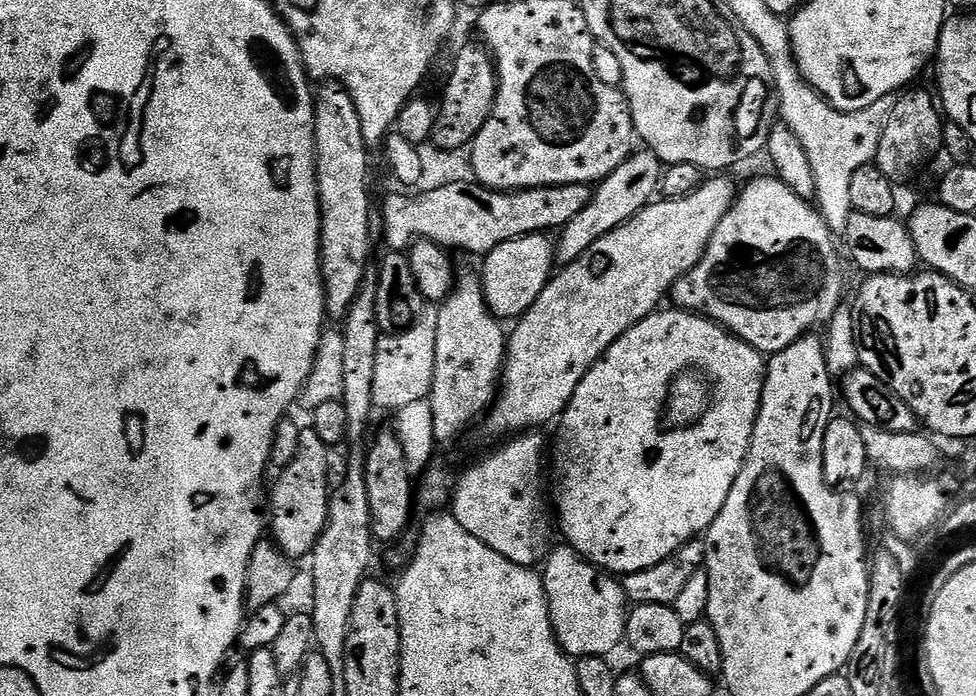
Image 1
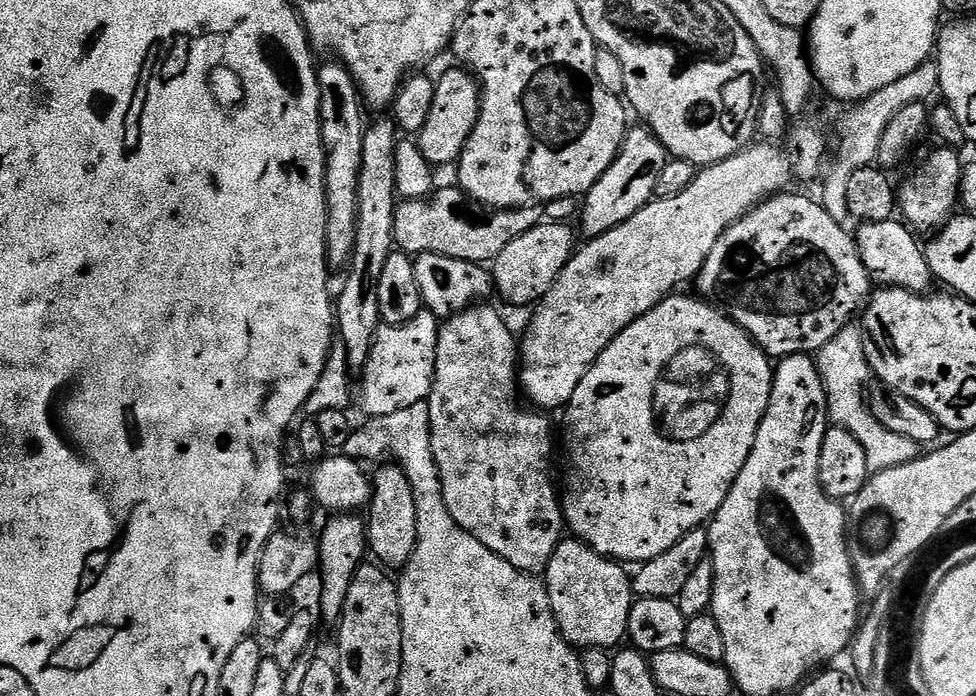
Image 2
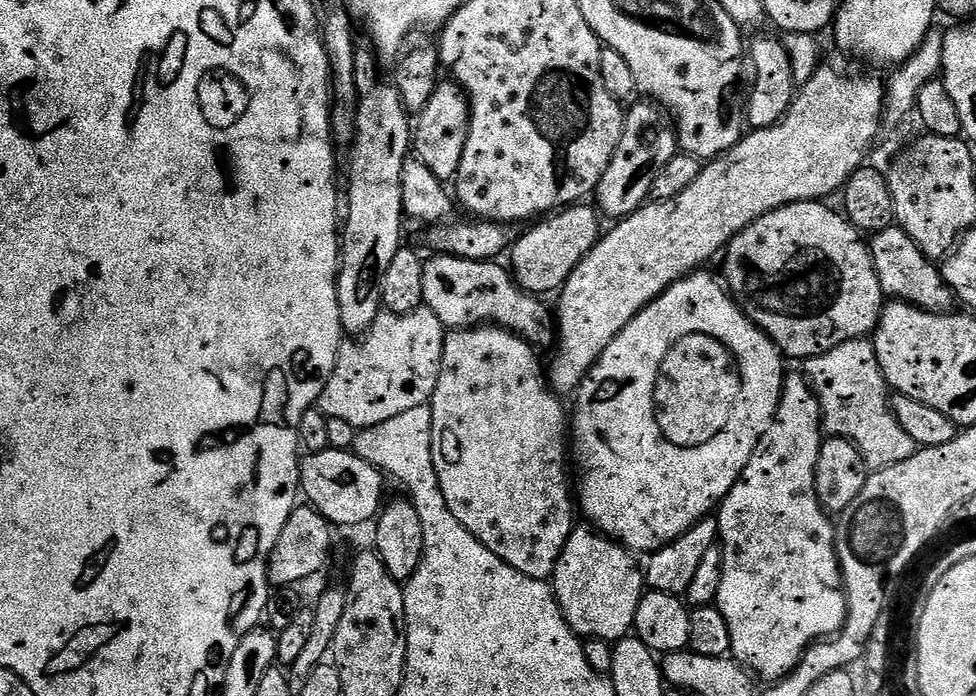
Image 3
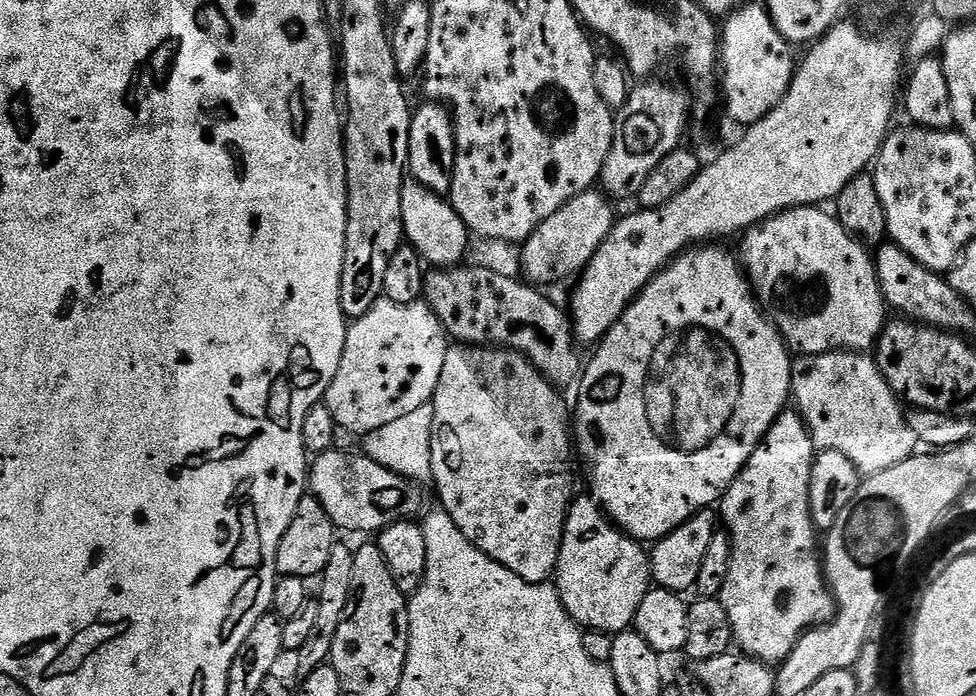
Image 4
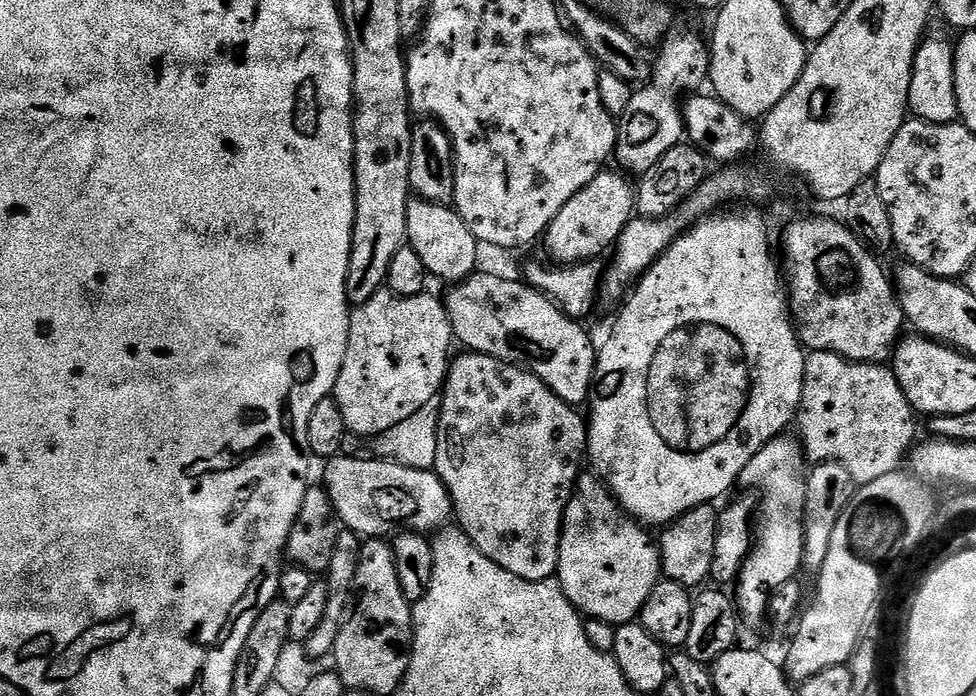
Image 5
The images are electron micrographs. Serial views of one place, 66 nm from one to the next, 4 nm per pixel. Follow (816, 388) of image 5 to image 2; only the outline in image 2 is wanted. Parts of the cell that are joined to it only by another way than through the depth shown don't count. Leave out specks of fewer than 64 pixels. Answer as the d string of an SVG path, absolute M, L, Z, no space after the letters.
M849 326L838 330L838 334L834 334L834 338L830 338L830 342L826 342L826 346L815 353L814 359L826 390L829 421L835 427L850 430L850 434L858 438L869 469L902 466L906 462L914 462L922 455L921 445L910 442L910 438L902 438L902 434L894 434L894 430L886 430L886 426L882 426L882 422L870 414L866 385L873 379L873 374L866 358L863 327Z

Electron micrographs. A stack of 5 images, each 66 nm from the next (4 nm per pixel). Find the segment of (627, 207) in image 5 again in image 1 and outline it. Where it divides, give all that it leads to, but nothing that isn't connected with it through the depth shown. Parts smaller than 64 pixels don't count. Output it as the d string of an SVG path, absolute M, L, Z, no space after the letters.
M544 234L514 238L510 242L502 242L502 246L490 250L487 256L483 257L484 297L497 320L512 322L523 316L526 310L530 310L530 306L534 306L538 294L542 294L542 290L552 279L556 249L553 241L548 239Z

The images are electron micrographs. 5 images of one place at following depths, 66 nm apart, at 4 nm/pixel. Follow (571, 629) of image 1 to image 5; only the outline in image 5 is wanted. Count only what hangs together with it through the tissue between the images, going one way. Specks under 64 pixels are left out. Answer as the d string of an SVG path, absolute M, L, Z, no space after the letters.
M595 474L581 475L576 482L576 488L572 492L570 502L564 511L564 525L560 531L560 567L558 569L558 579L560 582L560 589L566 594L568 601L575 606L576 611L583 614L585 617L593 620L601 620L607 624L615 624L617 626L622 624L631 624L639 617L640 612L646 606L646 598L650 598L650 594L654 590L654 586L660 583L662 573L660 571L660 546L655 535L651 536L649 529L641 524L639 520L632 519L620 503L613 496L607 484Z

